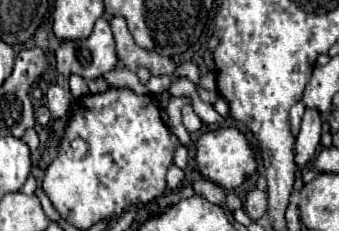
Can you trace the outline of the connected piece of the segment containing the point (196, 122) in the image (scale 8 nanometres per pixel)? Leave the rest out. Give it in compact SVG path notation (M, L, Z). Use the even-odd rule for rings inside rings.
M185 104L185 106L181 108L181 114L183 114L183 126L185 126L189 132L197 132L197 130L203 128L201 118L193 112L193 106L191 106L191 104Z

